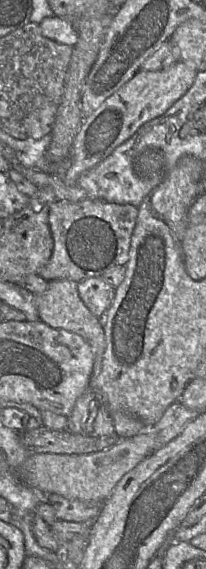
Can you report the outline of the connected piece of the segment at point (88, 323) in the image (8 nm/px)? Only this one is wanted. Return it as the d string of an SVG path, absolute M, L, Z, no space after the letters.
M53 280L49 281L47 289L36 295L36 306L40 320L56 329L65 329L82 336L91 346L95 362L92 373L92 386L100 371L103 354L106 349L105 331L102 319L93 315L88 307L84 304L78 291L78 283L73 280Z

